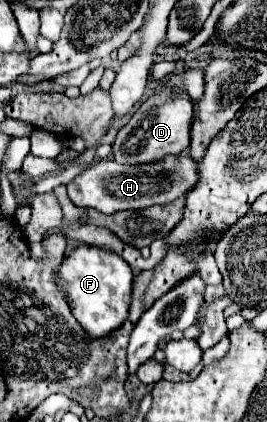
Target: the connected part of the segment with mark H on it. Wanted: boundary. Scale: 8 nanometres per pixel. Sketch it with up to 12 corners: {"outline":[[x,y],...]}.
{"outline":[[187,152],[141,166],[101,160],[67,184],[103,214],[167,204],[197,184]]}

